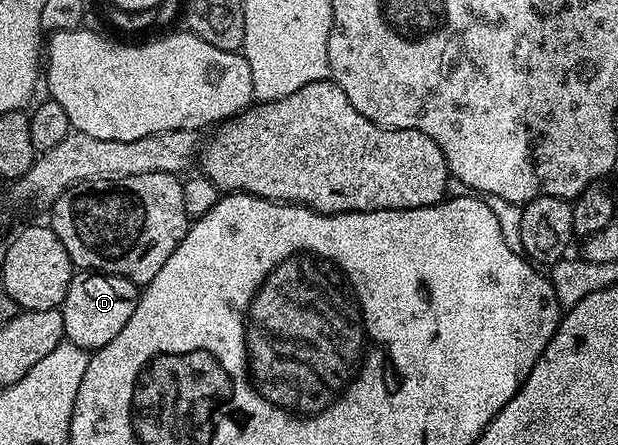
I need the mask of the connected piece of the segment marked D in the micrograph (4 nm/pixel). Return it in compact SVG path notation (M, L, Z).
M96 271L74 272L65 302L59 307L65 340L86 351L103 348L119 335L119 331L123 331L123 327L127 327L127 319L131 319L131 311L135 311L138 296L139 286L125 277Z

